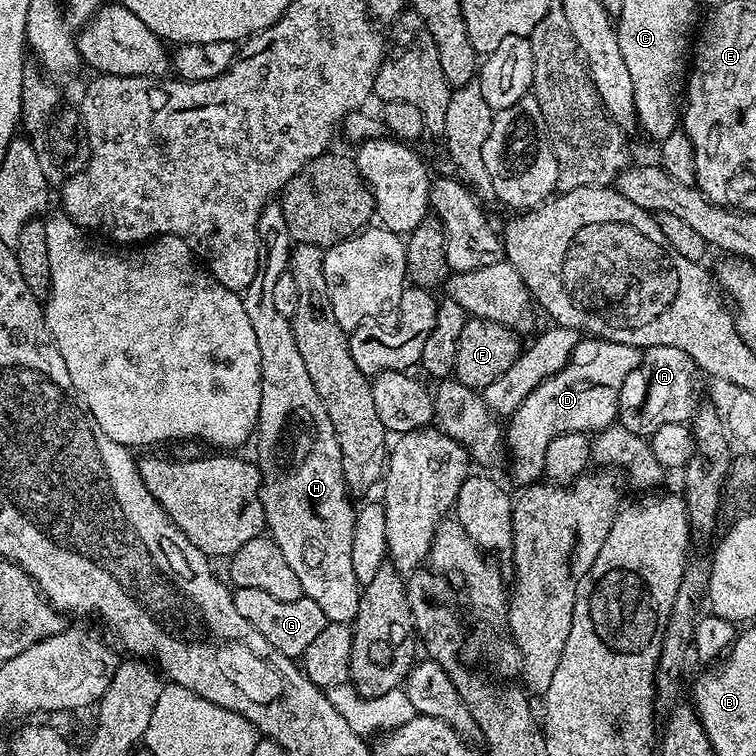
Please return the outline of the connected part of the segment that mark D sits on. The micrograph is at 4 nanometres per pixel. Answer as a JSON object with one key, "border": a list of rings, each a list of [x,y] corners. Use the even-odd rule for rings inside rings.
{"border":[[[599,338],[583,339],[572,355],[572,363],[528,395],[526,402],[522,402],[522,406],[518,406],[518,410],[512,413],[507,421],[508,426],[506,424],[506,448],[509,453],[512,451],[512,476],[520,486],[535,484],[544,476],[547,446],[554,438],[567,432],[595,434],[617,423],[624,379],[629,376],[630,370],[638,367],[641,355],[641,349],[634,346]]]}

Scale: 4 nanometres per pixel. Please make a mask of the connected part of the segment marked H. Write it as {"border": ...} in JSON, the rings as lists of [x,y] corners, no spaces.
{"border":[[[278,202],[268,203],[262,210],[258,218],[258,270],[254,274],[254,282],[245,288],[242,299],[246,306],[246,314],[250,317],[250,327],[254,329],[254,335],[258,338],[258,354],[260,355],[260,385],[262,386],[262,402],[260,403],[260,413],[256,419],[256,431],[254,433],[254,445],[256,444],[256,456],[254,463],[260,467],[260,497],[264,507],[264,522],[267,535],[286,554],[286,563],[298,574],[298,582],[302,582],[304,595],[310,597],[318,606],[322,606],[322,614],[329,622],[337,624],[348,624],[356,619],[358,614],[358,602],[362,587],[358,578],[355,577],[353,563],[350,562],[350,548],[353,541],[354,526],[357,509],[352,506],[353,497],[348,490],[348,484],[344,481],[342,474],[342,446],[338,446],[338,434],[334,434],[334,422],[330,422],[330,414],[326,414],[326,406],[322,406],[322,398],[318,398],[318,390],[314,390],[314,382],[310,382],[310,374],[306,374],[306,362],[302,362],[302,354],[298,354],[298,342],[294,342],[294,330],[292,321],[287,316],[278,314],[278,309],[274,306],[274,286],[278,283],[278,278],[288,271],[288,259],[292,256],[294,241],[290,234],[290,226],[286,226],[286,214],[282,214],[282,206]]]}

